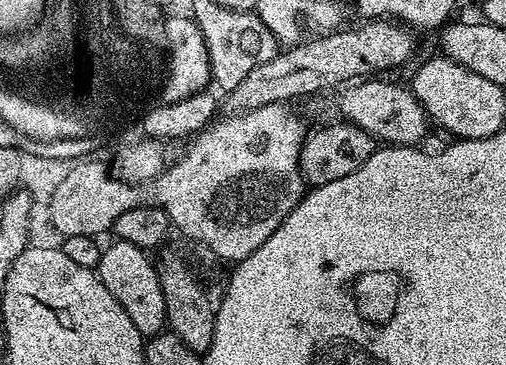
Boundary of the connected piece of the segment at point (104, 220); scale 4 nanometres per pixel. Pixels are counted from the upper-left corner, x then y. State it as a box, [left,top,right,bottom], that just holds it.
[48,160,142,238]

